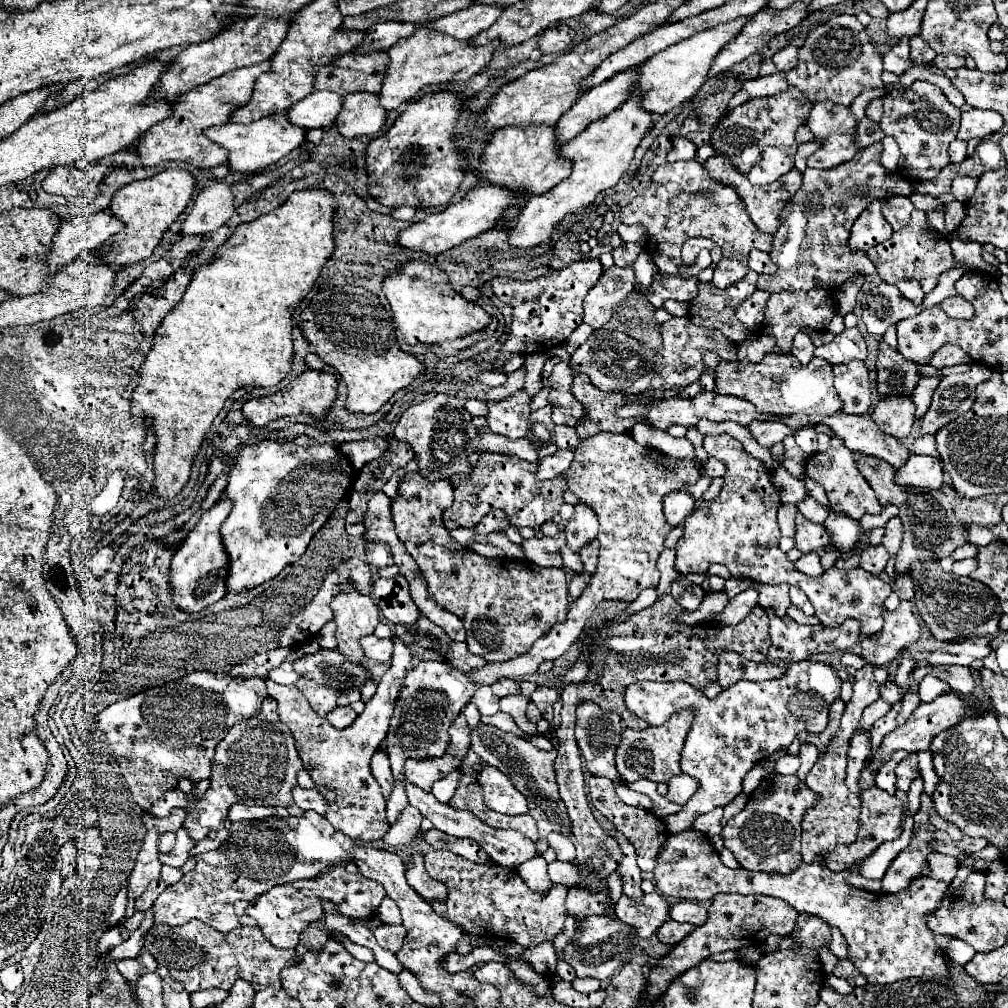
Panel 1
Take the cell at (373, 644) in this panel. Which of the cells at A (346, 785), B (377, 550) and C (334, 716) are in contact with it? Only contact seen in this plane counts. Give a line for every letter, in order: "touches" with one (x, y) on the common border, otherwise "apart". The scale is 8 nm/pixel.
A: touches (392, 649)
B: apart
C: apart

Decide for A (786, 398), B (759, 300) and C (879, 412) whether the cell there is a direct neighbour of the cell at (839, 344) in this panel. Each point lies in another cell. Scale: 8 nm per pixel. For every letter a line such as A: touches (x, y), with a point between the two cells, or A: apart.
A: touches (825, 359)
B: apart
C: apart

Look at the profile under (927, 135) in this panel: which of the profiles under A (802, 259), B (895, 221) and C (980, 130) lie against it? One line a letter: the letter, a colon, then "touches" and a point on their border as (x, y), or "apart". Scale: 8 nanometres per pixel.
A: touches (905, 178)
B: apart
C: touches (959, 125)

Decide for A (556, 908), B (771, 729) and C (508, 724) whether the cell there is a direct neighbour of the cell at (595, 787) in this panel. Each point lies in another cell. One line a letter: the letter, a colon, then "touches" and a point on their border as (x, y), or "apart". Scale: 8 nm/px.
A: apart
B: touches (665, 826)
C: apart

